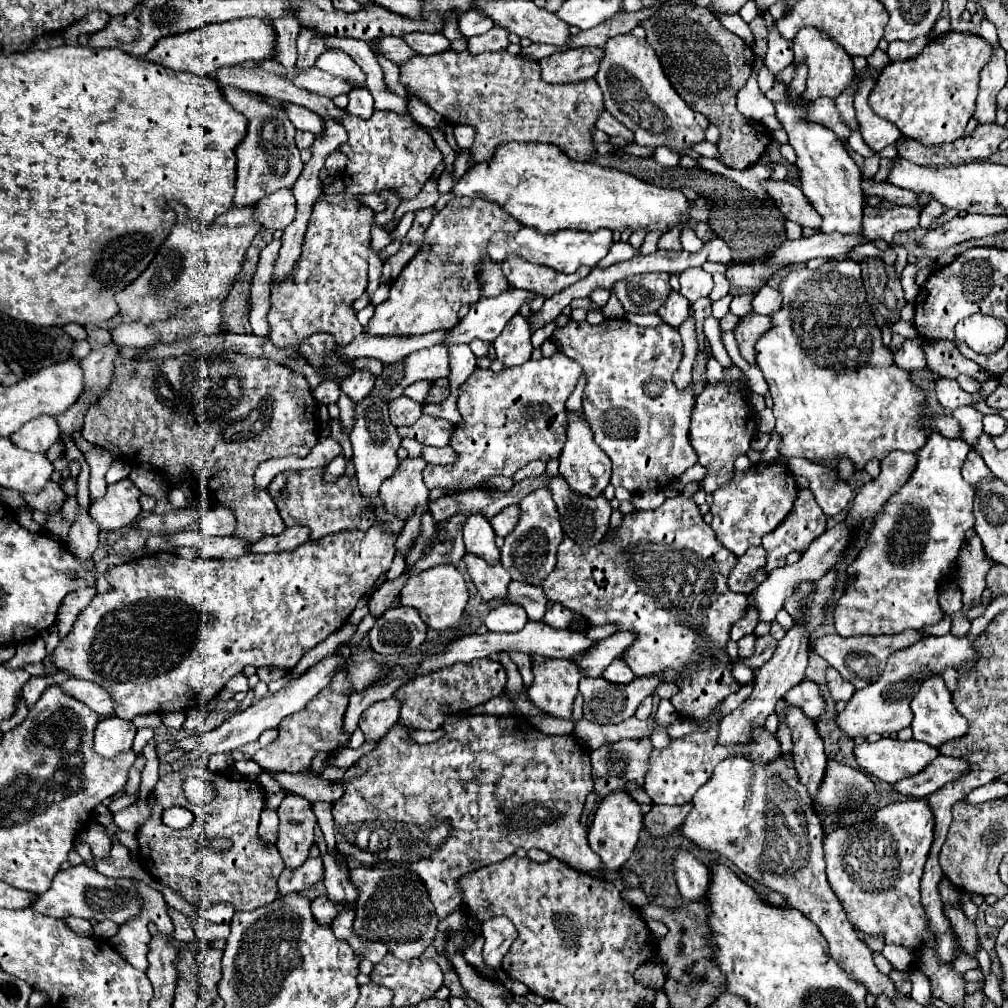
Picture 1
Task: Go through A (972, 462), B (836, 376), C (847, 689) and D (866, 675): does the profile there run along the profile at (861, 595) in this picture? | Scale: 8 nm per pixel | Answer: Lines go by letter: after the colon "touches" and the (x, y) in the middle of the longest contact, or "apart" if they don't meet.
A: touches (963, 476)
B: touches (937, 433)
C: apart
D: touches (876, 634)

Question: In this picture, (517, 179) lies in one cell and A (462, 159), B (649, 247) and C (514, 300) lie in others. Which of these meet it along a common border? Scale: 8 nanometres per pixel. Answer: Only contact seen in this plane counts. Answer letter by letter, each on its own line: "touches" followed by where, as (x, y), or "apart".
A: touches (462, 174)
B: touches (657, 230)
C: apart

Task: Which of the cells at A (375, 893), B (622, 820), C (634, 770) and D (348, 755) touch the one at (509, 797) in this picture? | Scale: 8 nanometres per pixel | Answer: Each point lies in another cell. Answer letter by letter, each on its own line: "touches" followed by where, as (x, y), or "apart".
A: touches (413, 873)
B: touches (597, 854)
C: touches (590, 770)
D: touches (364, 755)

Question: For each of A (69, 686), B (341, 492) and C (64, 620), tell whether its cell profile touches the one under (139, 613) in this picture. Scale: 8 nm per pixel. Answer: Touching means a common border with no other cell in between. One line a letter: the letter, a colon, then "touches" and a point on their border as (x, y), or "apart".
A: touches (101, 687)
B: touches (341, 531)
C: touches (77, 615)

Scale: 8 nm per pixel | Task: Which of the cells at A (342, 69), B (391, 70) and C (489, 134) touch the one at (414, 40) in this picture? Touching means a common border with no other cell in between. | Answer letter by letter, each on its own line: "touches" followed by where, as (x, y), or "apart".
A: apart
B: apart
C: touches (433, 53)

